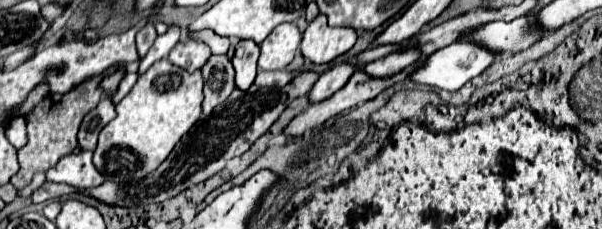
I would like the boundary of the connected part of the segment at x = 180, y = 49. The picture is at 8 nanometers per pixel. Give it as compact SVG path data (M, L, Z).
M188 39L188 41L178 41L174 45L174 49L168 55L168 61L182 67L182 69L196 71L206 63L208 55L210 55L210 49L204 41Z

